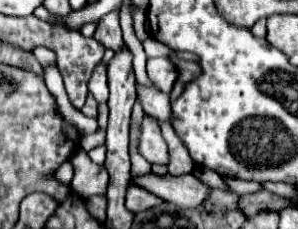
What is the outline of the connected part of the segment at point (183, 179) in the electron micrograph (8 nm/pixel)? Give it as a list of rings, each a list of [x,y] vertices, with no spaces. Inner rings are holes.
[[[154,171],[144,173],[144,175],[134,175],[130,177],[132,185],[144,187],[146,191],[154,193],[156,197],[170,201],[178,207],[196,207],[200,205],[206,195],[208,195],[208,187],[204,183],[200,183],[194,175],[156,175]]]

